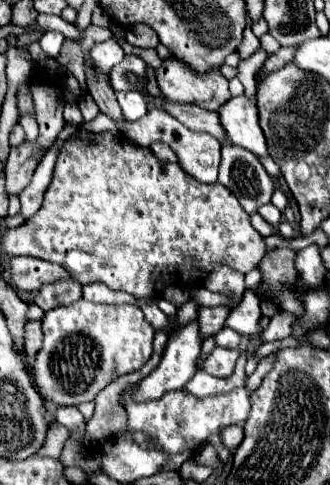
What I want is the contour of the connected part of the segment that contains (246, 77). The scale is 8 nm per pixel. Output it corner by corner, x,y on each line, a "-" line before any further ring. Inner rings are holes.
259,47
257,53
253,53
249,59
243,59
243,61
239,63
239,67
237,67
237,71
239,71
237,79
241,79
241,83
245,85
245,95
247,95
249,99
255,97
255,89
257,89
255,73
257,73
257,69
265,63
267,57
269,57
269,53
267,53
263,47

